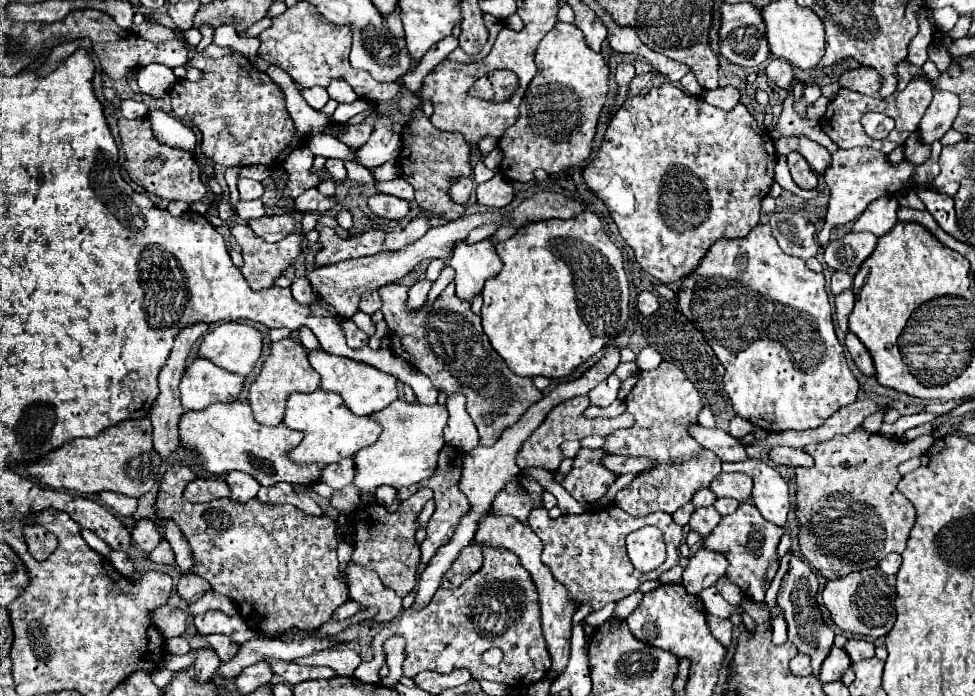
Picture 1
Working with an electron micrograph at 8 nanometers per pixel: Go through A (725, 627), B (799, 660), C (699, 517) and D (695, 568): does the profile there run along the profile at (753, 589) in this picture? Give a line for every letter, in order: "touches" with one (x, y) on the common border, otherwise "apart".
A: apart
B: apart
C: touches (713, 528)
D: touches (722, 554)

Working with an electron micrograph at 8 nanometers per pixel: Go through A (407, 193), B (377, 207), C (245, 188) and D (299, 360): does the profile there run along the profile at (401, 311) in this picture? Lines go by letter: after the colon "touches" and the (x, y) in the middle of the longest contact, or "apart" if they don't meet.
A: apart
B: apart
C: apart
D: apart

